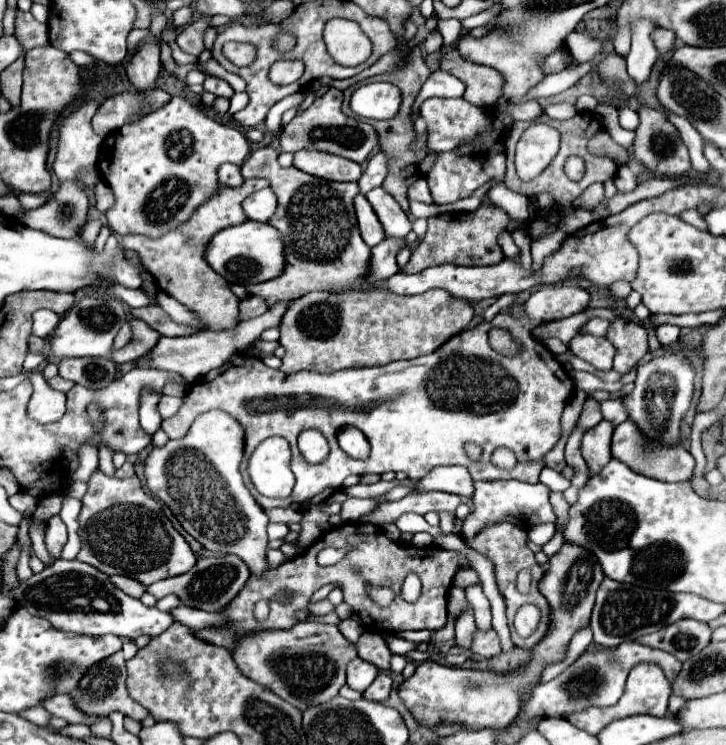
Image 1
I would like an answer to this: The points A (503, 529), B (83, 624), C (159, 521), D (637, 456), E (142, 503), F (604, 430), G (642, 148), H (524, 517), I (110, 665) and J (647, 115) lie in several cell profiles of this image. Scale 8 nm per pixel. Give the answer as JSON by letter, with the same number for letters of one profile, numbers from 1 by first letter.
{"A":1,"B":2,"C":3,"D":4,"E":3,"F":5,"G":6,"H":7,"I":8,"J":6}

